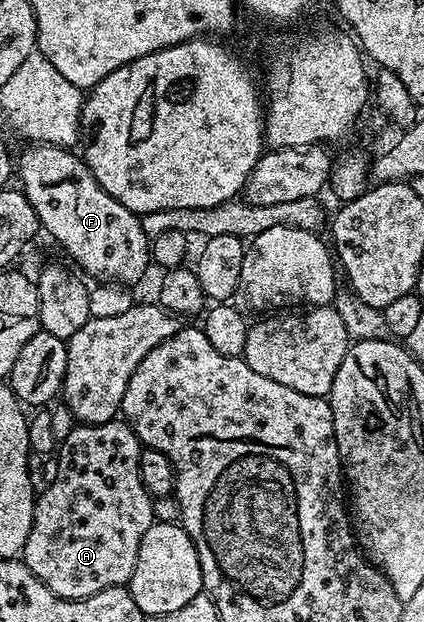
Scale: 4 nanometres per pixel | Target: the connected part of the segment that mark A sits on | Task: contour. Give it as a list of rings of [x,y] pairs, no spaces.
[[[116,418],[105,423],[76,425],[75,429],[70,431],[63,441],[60,441],[58,447],[59,456],[55,476],[44,492],[42,489],[42,492],[36,497],[33,526],[30,528],[29,538],[26,539],[21,553],[23,563],[29,566],[29,570],[41,583],[49,586],[49,590],[53,590],[53,594],[66,600],[89,598],[93,594],[101,594],[101,590],[106,588],[122,588],[130,585],[133,566],[137,564],[137,550],[140,546],[140,540],[149,526],[155,522],[155,516],[153,516],[154,499],[145,490],[144,483],[141,482],[140,478],[139,456],[143,446],[139,443],[139,439],[130,425],[126,421]]]

